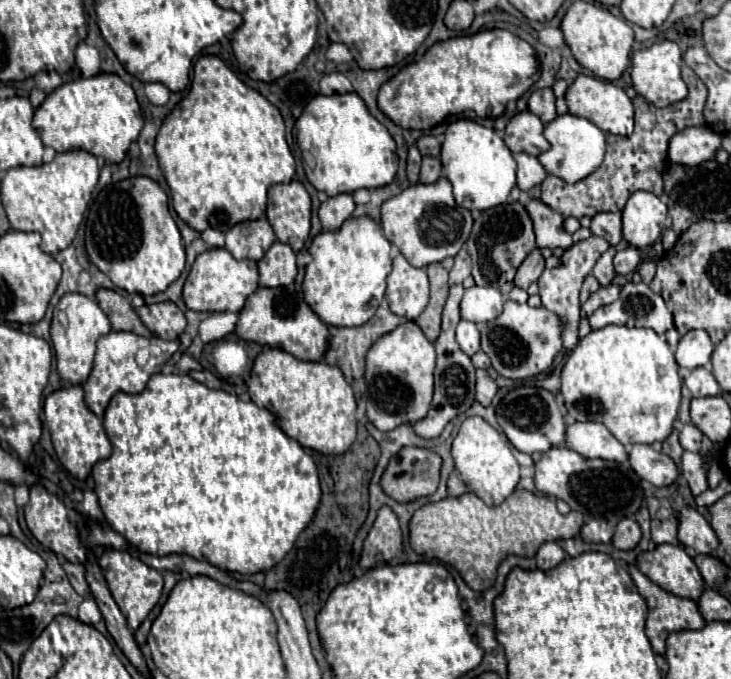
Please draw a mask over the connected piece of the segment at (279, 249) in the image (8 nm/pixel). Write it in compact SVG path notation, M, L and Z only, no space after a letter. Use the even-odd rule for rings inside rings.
M274 242L264 258L258 262L260 268L260 286L262 288L278 288L288 286L294 282L298 268L296 268L296 254L290 246L282 242Z

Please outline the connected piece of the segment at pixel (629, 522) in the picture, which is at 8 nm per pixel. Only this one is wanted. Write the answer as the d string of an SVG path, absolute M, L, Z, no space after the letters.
M624 518L624 520L620 520L618 526L616 526L616 534L614 534L614 538L612 538L612 544L614 544L618 550L628 552L628 550L634 550L634 548L638 546L640 538L642 538L642 530L640 530L638 522L632 520L632 518Z

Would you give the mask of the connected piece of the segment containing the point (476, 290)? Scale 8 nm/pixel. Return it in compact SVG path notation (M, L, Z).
M472 286L464 292L460 312L462 320L470 322L490 322L496 320L502 314L504 306L504 296L498 290L492 290L492 286Z

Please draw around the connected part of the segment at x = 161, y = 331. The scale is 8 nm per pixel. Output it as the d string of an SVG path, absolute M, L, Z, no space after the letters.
M162 302L162 304L152 304L152 306L142 306L136 308L140 320L144 326L158 338L164 340L176 340L182 330L186 328L186 318L184 312L172 304L172 302Z

